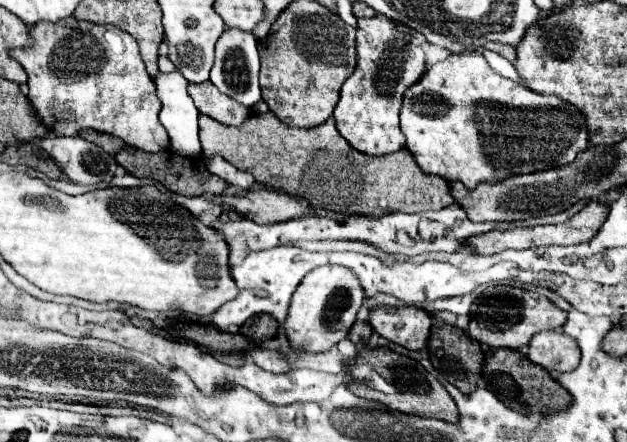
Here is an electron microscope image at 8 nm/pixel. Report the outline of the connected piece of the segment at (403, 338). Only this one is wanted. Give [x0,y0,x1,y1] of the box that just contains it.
[371,307,431,351]

